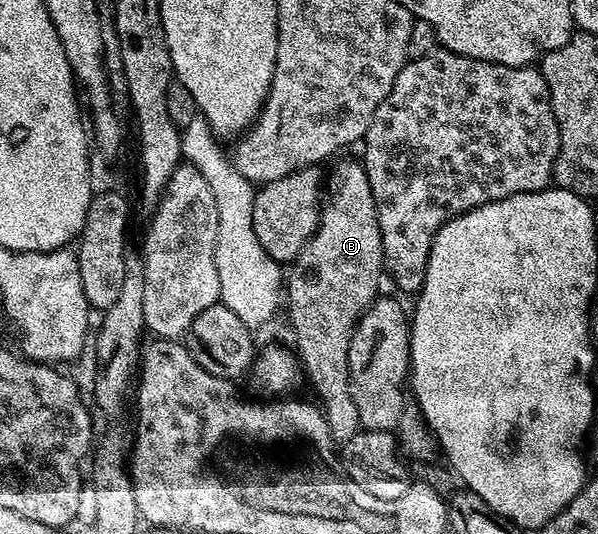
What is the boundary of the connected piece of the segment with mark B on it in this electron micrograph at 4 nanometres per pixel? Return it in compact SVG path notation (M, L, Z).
M358 158L343 159L328 175L326 172L319 227L289 270L285 275L285 311L287 307L291 314L294 350L302 374L307 374L312 389L319 394L329 433L342 445L361 431L351 396L349 341L359 318L380 294L379 278L385 275L373 189L369 189L369 177Z

